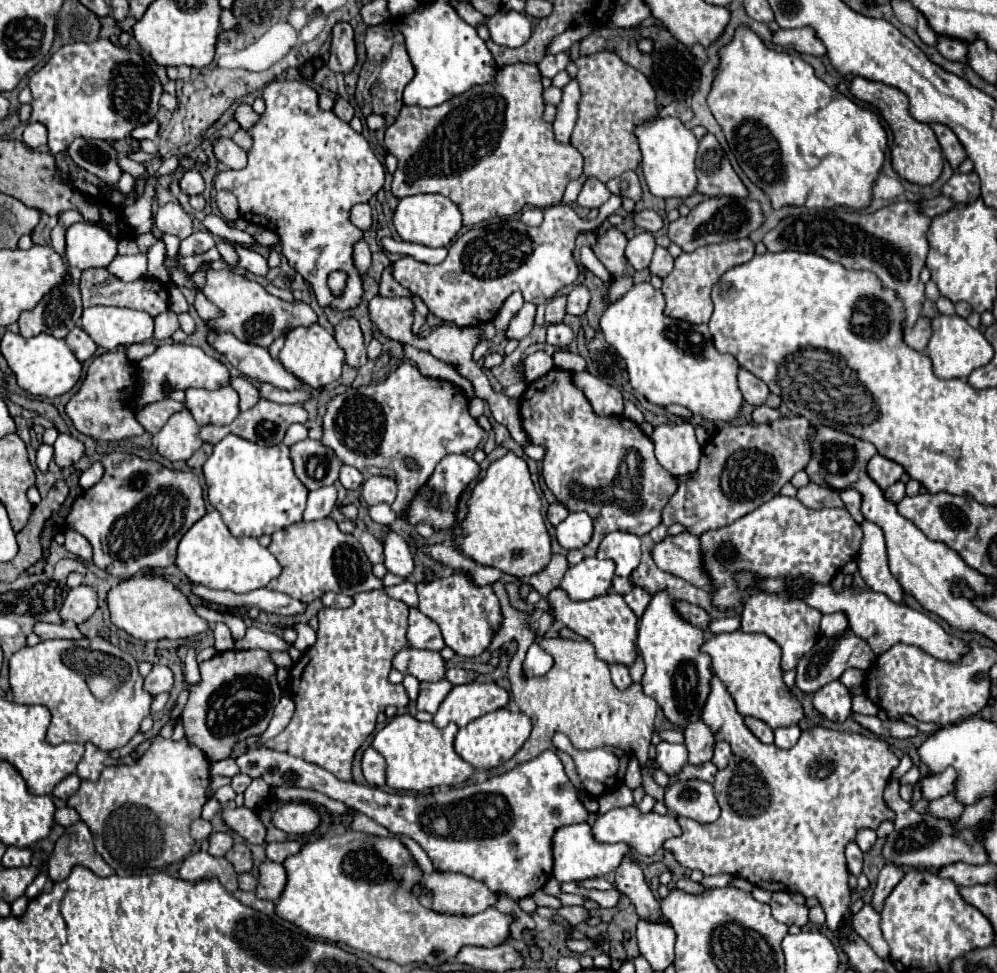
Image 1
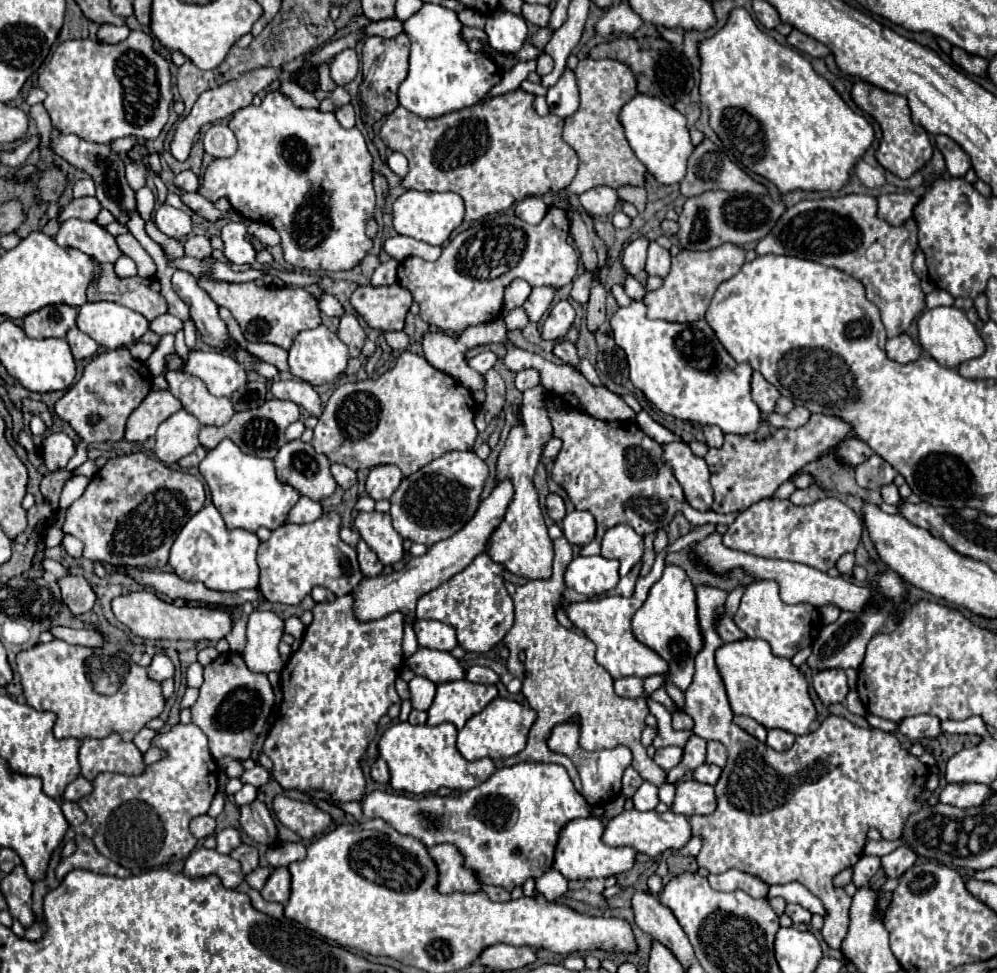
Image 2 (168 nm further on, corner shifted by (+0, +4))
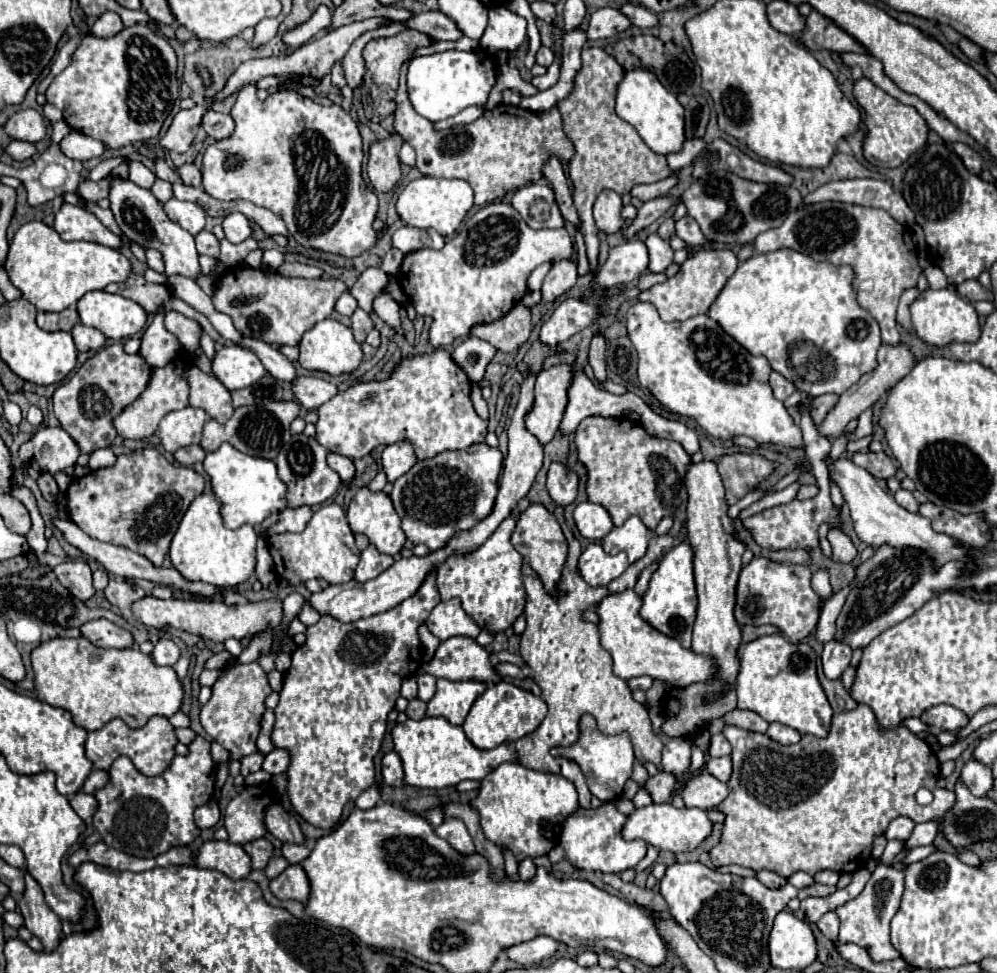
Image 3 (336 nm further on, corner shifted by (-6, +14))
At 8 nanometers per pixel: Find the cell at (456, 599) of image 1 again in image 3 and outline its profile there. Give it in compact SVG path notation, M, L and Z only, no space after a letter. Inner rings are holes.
M514 512L506 518L498 530L472 554L468 556L452 556L436 570L436 586L442 600L460 598L464 612L486 632L496 634L504 632L514 624L514 620L524 612L524 584L522 584L522 562L524 558L510 544L510 534L516 524Z

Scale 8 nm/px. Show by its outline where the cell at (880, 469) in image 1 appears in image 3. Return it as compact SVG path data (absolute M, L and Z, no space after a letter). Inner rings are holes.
M856 452L852 456L852 462L856 466L862 466L864 470L868 470L874 478L892 478L896 474L896 464L890 456L886 456L884 452Z

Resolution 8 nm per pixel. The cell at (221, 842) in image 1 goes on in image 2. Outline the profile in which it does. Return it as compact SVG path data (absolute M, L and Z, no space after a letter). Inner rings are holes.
M224 828L222 832L216 834L216 840L218 840L218 846L216 850L220 854L230 854L234 848L238 848L242 844L240 840L240 832L236 828Z

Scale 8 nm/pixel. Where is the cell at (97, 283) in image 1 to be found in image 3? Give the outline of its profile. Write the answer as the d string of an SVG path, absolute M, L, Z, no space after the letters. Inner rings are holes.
M130 272L126 282L108 284L104 290L110 292L110 294L120 294L124 298L130 298L130 300L138 302L148 314L158 312L170 300L170 288L166 284L146 282L144 276L136 274L136 272Z

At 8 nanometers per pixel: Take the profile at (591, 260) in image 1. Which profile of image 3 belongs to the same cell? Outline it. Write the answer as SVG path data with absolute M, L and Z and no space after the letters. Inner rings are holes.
M694 248L692 254L680 264L680 270L676 276L668 278L664 284L656 284L650 290L640 292L638 300L654 304L660 318L666 322L686 320L686 318L692 318L698 314L708 314L710 304L716 300L716 296L724 288L726 280L736 272L736 268L738 268L738 258L728 248L720 248L720 250Z

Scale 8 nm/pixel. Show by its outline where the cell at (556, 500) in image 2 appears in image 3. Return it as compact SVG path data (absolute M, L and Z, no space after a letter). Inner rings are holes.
M554 462L548 470L548 492L550 498L558 504L558 506L568 506L574 502L576 492L578 492L578 478L574 472L566 470L564 464Z

